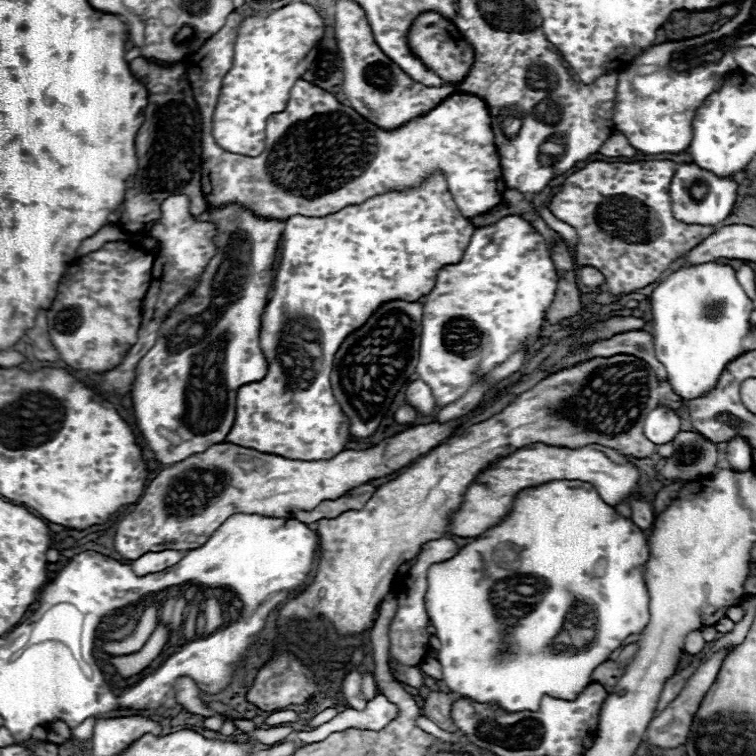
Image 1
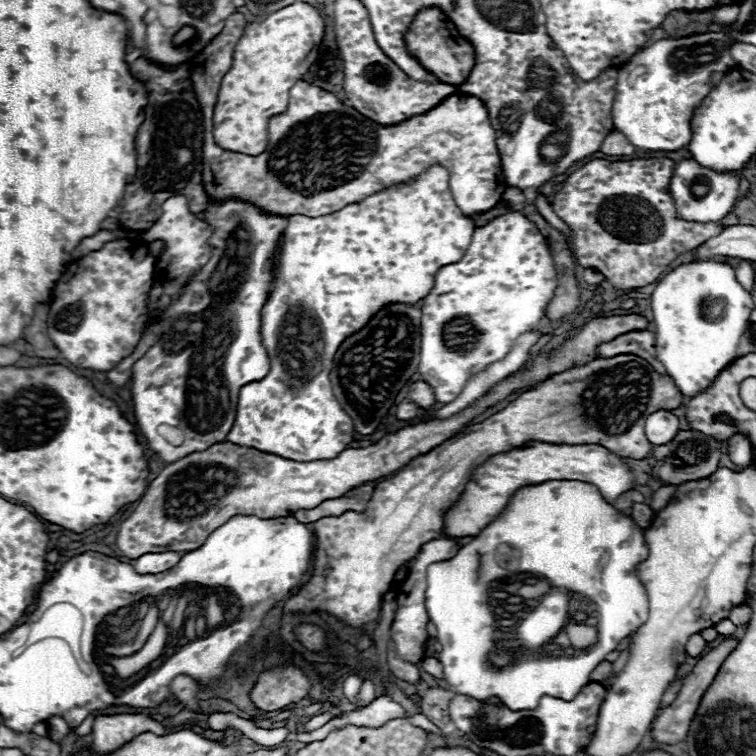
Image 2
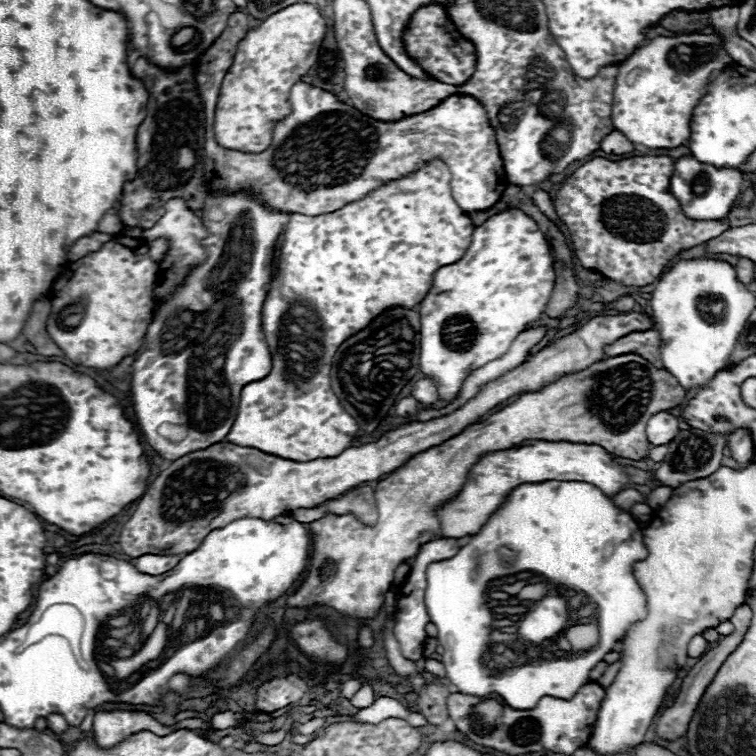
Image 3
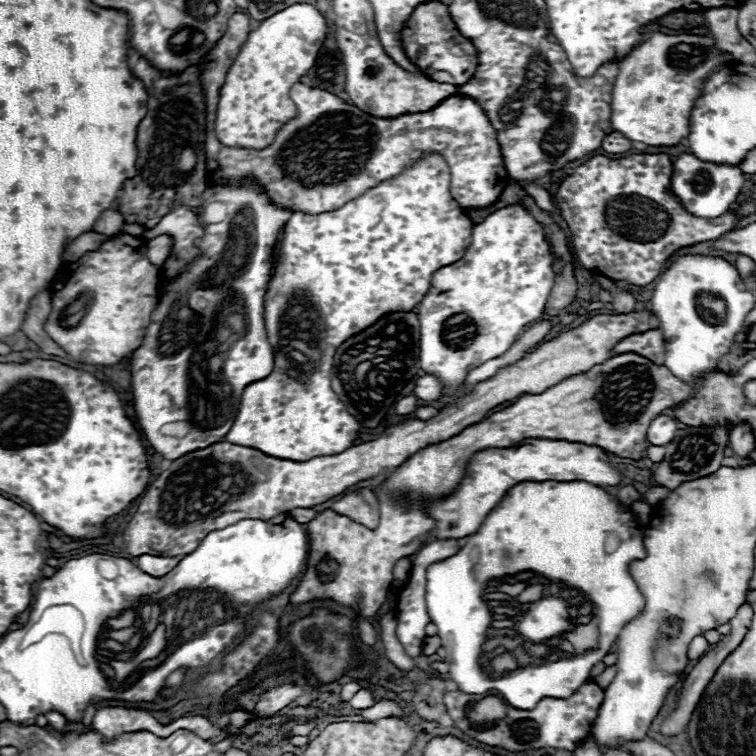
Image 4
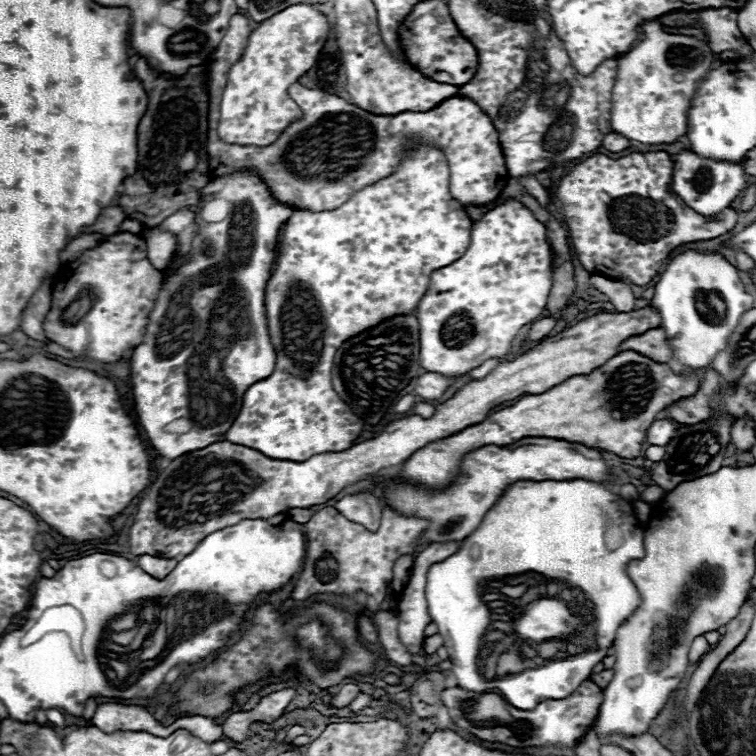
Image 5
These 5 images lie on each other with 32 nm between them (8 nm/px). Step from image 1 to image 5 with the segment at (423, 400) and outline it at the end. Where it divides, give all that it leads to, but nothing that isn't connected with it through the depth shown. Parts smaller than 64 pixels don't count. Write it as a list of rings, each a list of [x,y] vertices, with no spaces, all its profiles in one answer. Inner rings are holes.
[[[426,372],[426,374],[422,374],[422,376],[418,378],[414,392],[416,392],[422,400],[430,402],[430,400],[438,400],[438,398],[446,392],[446,388],[448,388],[448,380],[446,380],[444,376],[434,374],[434,372]]]

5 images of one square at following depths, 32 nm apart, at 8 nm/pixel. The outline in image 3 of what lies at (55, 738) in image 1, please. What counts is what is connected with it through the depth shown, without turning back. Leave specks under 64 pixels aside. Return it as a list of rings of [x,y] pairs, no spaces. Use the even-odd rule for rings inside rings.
[[[50,714],[47,718],[47,727],[56,735],[62,735],[68,728],[65,718],[59,714]]]

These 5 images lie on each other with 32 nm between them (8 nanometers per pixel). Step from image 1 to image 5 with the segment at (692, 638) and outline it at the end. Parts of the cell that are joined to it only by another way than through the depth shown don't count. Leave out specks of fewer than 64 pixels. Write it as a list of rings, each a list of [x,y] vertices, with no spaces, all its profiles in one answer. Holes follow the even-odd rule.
[[[703,635],[696,636],[694,642],[692,642],[692,646],[690,646],[690,652],[688,652],[690,662],[698,662],[708,650],[710,650],[710,644],[706,642],[706,638]]]

